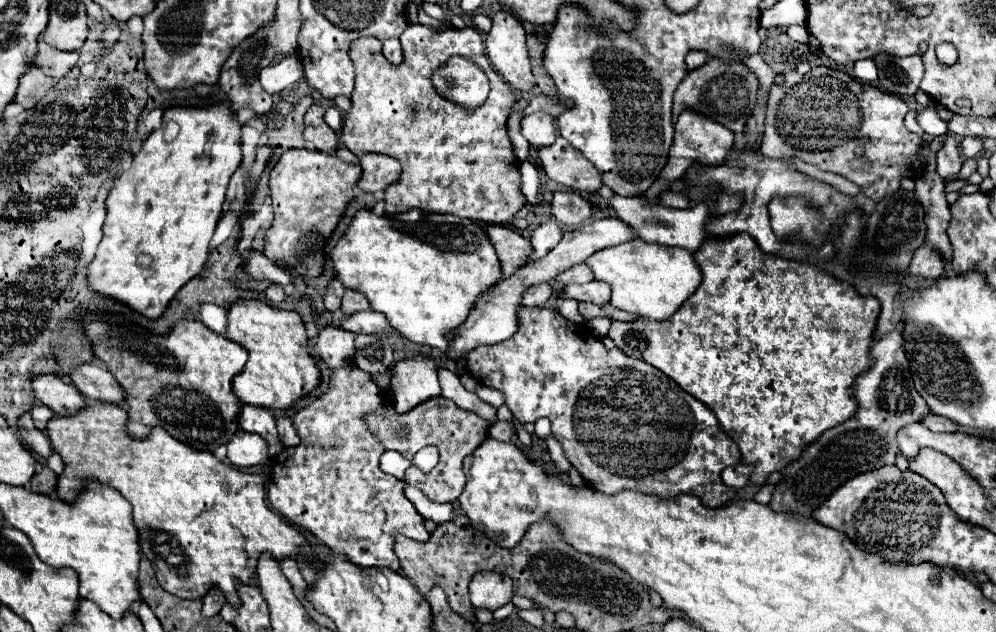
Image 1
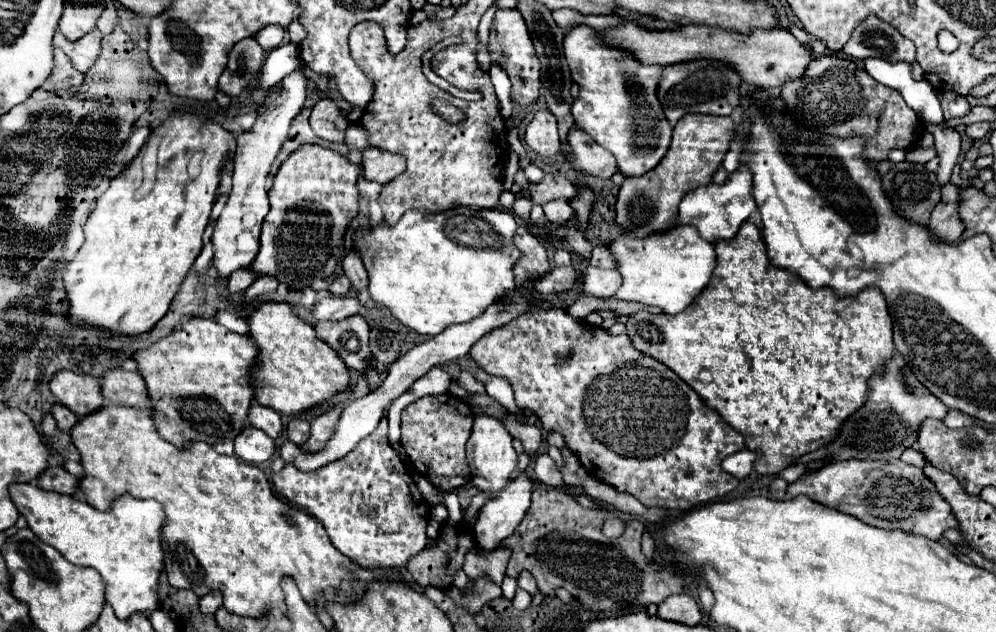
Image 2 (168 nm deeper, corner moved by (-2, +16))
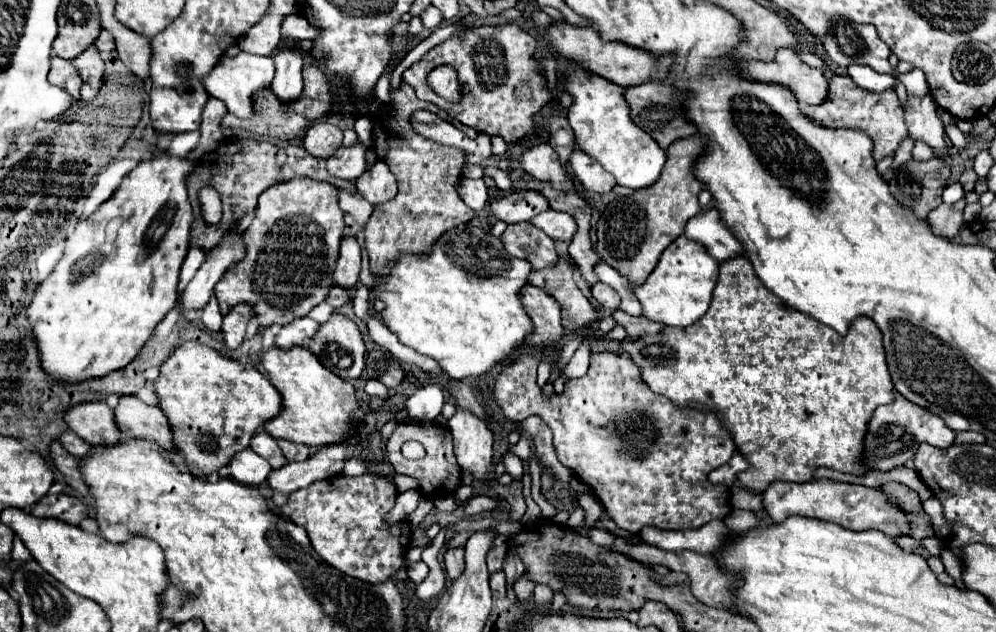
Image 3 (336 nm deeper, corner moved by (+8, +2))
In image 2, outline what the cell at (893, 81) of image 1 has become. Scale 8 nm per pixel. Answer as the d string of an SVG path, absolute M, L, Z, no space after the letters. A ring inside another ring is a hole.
M868 16L852 32L852 38L842 50L856 60L876 56L888 62L906 62L906 64L916 62L916 48L912 40L904 38L890 24L878 20L876 16Z

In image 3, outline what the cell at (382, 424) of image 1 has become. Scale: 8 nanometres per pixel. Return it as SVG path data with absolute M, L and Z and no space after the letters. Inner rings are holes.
M404 422L404 424L398 424L394 434L388 438L386 454L388 454L388 460L390 460L390 464L394 466L394 470L398 474L408 474L408 476L414 476L416 480L420 480L420 488L424 490L424 494L428 498L452 496L456 492L456 488L460 486L462 470L460 470L460 466L458 466L458 462L454 458L454 452L452 452L452 434L442 426L436 426L432 422L414 422L414 424ZM406 440L418 440L426 448L426 456L422 460L406 460L400 454L400 446Z

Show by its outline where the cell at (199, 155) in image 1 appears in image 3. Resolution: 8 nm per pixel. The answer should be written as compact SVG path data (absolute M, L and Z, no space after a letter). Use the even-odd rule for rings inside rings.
M158 156L140 162L94 214L78 222L74 234L50 276L38 284L26 318L36 336L42 370L54 382L78 384L90 378L104 378L114 370L126 368L146 344L158 322L178 302L178 274L188 254L188 234L192 206L186 194L186 176L196 166L186 158Z

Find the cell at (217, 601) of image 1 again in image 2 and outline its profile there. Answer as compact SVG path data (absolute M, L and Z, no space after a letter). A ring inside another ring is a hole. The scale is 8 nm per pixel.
M210 592L208 596L200 598L200 610L206 614L214 614L222 606L222 596L220 592Z

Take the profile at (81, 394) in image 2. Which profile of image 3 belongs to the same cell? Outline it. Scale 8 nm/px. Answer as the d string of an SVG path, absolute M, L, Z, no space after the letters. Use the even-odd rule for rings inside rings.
M104 400L74 406L64 414L64 420L70 430L92 446L120 444L120 430L114 422L114 410Z

